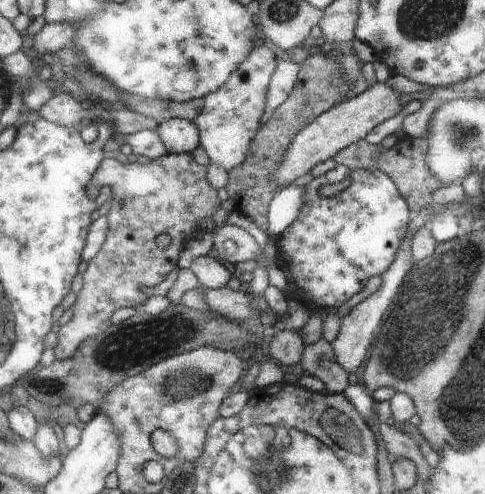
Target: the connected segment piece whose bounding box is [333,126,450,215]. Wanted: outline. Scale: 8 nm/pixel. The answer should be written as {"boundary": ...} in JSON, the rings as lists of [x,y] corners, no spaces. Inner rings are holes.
{"boundary":[[[427,126],[424,136],[414,138],[410,135],[398,137],[394,146],[390,149],[382,147],[380,144],[368,144],[365,139],[359,140],[343,148],[338,154],[333,156],[338,165],[348,166],[350,170],[361,168],[362,170],[382,170],[394,184],[404,202],[408,205],[412,214],[417,214],[421,208],[433,205],[432,195],[440,188],[450,186],[448,182],[442,182],[438,176],[432,174],[432,170],[426,166],[426,154],[428,154],[428,136],[430,136],[430,126]]]}

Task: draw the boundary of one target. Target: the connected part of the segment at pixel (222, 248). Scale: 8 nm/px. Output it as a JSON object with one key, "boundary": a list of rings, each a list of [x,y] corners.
{"boundary":[[[227,224],[215,232],[215,246],[220,258],[232,267],[238,262],[258,260],[260,245],[251,234],[236,225]]]}

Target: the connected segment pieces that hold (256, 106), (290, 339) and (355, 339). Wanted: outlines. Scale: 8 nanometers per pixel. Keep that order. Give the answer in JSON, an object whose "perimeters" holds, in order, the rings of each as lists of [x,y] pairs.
{"perimeters":[[[[265,45],[256,46],[248,58],[230,76],[228,84],[218,92],[205,98],[206,108],[196,118],[196,124],[202,136],[201,145],[205,148],[211,165],[224,166],[226,170],[239,167],[247,159],[250,141],[262,123],[264,102],[266,102],[268,84],[271,83],[272,72],[275,72],[277,56]]],[[[285,329],[278,331],[267,347],[268,353],[274,360],[292,366],[301,362],[305,345],[298,332]]],[[[406,238],[400,247],[399,254],[396,255],[395,262],[388,268],[384,274],[382,274],[382,283],[376,292],[371,296],[368,296],[363,302],[354,306],[351,312],[344,318],[340,319],[340,330],[337,338],[331,342],[334,349],[334,356],[338,366],[342,366],[342,370],[346,370],[346,374],[356,372],[364,359],[367,356],[367,350],[370,346],[370,341],[374,338],[374,334],[378,332],[380,321],[386,316],[386,313],[390,310],[393,301],[396,300],[398,294],[406,278],[410,268],[413,266],[412,258],[412,238]]]]}

